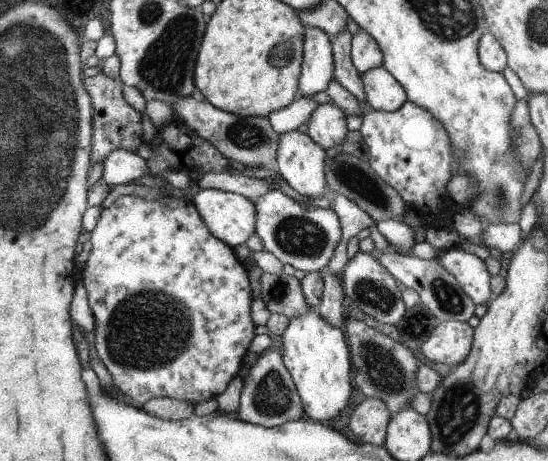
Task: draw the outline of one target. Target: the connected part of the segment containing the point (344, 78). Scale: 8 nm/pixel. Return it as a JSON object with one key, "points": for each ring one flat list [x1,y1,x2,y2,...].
{"points":[[345,28,341,34,330,39,334,52,334,78,357,98,357,102,365,104,363,82,351,58,352,33,352,30]]}

